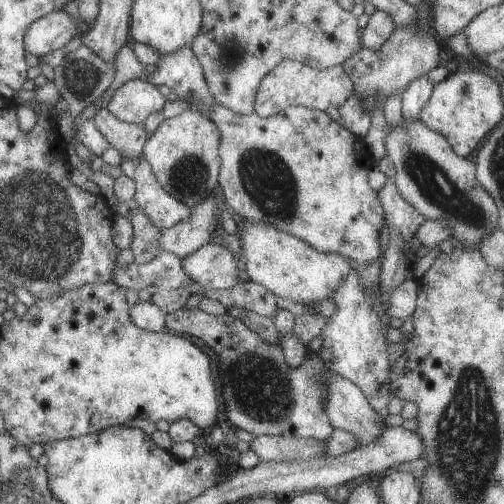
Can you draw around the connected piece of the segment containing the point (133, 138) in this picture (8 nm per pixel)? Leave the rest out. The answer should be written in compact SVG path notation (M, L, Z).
M100 109L93 121L94 126L111 146L120 152L123 159L140 160L143 157L144 144L148 136L144 124L118 120L110 110L106 109Z

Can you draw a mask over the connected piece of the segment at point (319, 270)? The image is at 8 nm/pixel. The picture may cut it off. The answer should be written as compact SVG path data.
M237 219L242 258L249 280L265 286L277 297L289 298L300 304L314 304L332 298L334 290L350 274L348 259L336 252L322 252L308 246L304 240L264 224Z

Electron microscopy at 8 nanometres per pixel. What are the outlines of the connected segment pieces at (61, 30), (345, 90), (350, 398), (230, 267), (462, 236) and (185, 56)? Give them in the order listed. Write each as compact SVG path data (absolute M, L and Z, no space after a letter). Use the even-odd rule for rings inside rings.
M66 10L52 11L50 14L35 20L34 24L30 26L27 30L26 40L24 41L24 48L26 52L35 54L37 57L44 56L44 54L50 54L50 52L54 52L54 50L66 46L72 38L78 37L82 39L90 29L91 28L88 28L84 34L80 34L80 26L76 24L76 18L68 16Z
M283 60L268 72L255 96L255 113L262 118L281 113L289 106L302 105L306 108L327 111L334 114L348 98L354 95L354 84L342 65L326 70L313 69L298 61Z
M330 374L326 414L334 429L342 429L358 437L359 446L372 444L388 427L372 408L368 398L356 386L340 375Z
M214 242L206 243L180 260L184 272L208 290L230 290L242 282L234 255L226 247Z
M402 116L400 124L396 124L396 126L388 124L386 152L396 167L396 176L392 180L396 184L398 192L427 219L440 220L442 218L442 220L446 220L452 228L452 240L456 244L470 242L478 247L486 236L490 236L492 232L498 230L498 207L492 200L492 196L475 179L477 166L466 158L460 158L440 132L428 128L420 119L408 120Z
M190 45L161 55L156 67L157 71L148 74L154 85L166 84L180 100L188 102L188 109L209 118L216 98L208 90L204 69Z

